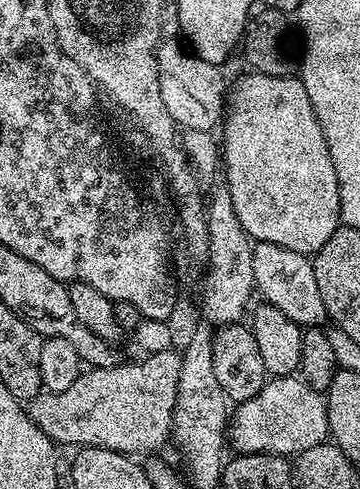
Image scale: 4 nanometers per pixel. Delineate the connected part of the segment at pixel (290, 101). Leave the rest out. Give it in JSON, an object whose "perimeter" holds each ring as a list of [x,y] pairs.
{"perimeter":[[[249,71],[236,85],[231,85],[226,96],[226,111],[222,117],[222,176],[230,190],[230,202],[234,202],[234,214],[242,222],[242,230],[261,244],[286,246],[286,250],[300,252],[311,257],[326,242],[330,234],[341,227],[338,174],[334,174],[334,162],[314,118],[314,106],[306,95],[306,86],[295,75],[271,76]]]}

